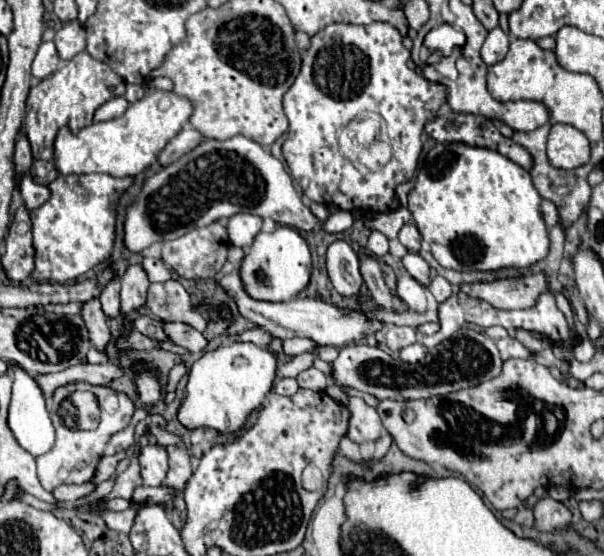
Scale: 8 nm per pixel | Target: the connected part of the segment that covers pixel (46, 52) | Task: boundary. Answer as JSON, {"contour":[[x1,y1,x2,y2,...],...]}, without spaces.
{"contour":[[42,42,32,62,32,76,42,80,50,76,50,72,56,72,58,66,60,66,60,58,58,58,56,46,52,42]]}

